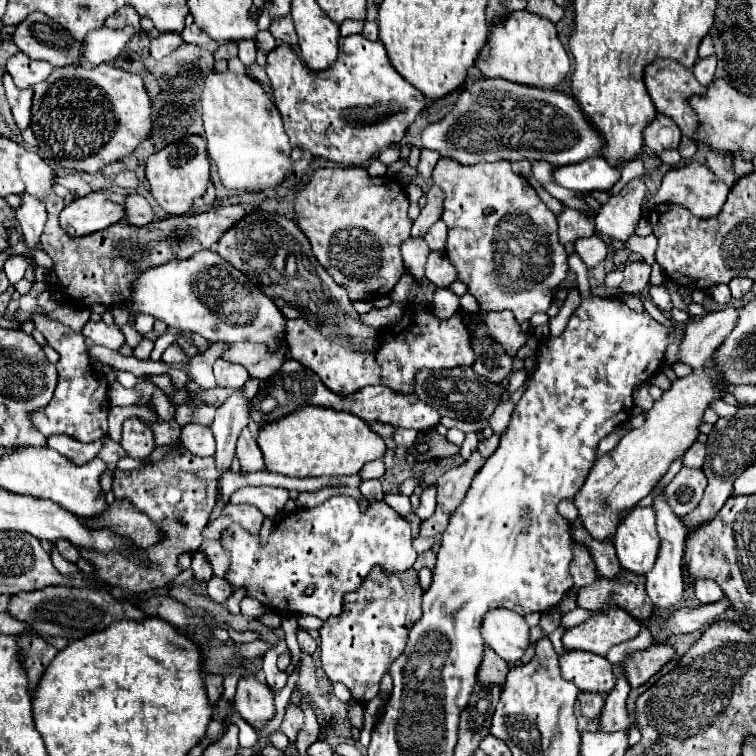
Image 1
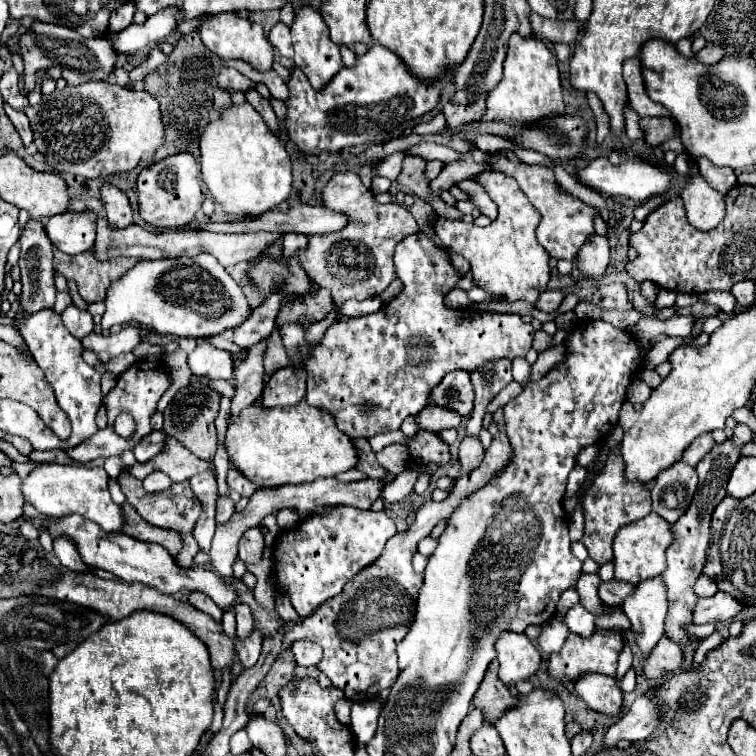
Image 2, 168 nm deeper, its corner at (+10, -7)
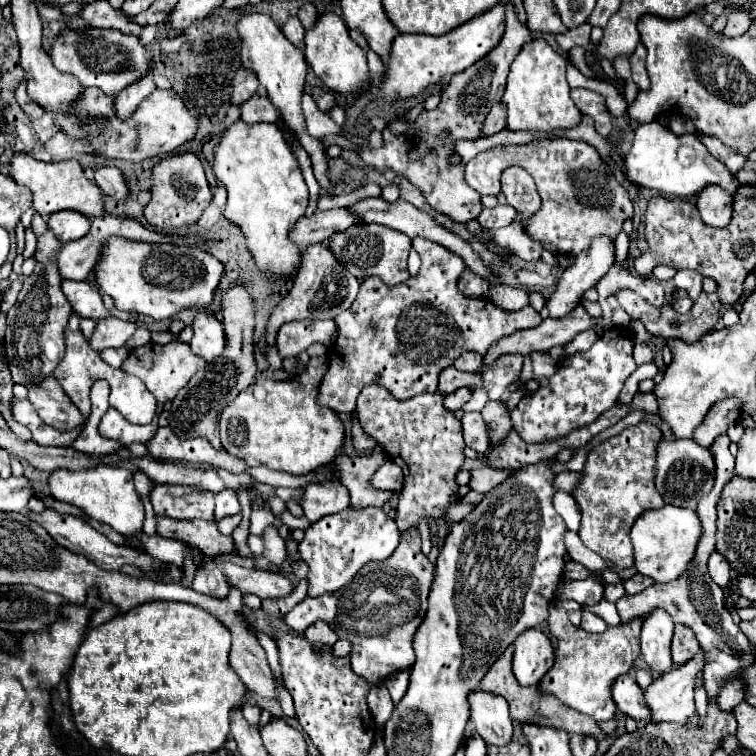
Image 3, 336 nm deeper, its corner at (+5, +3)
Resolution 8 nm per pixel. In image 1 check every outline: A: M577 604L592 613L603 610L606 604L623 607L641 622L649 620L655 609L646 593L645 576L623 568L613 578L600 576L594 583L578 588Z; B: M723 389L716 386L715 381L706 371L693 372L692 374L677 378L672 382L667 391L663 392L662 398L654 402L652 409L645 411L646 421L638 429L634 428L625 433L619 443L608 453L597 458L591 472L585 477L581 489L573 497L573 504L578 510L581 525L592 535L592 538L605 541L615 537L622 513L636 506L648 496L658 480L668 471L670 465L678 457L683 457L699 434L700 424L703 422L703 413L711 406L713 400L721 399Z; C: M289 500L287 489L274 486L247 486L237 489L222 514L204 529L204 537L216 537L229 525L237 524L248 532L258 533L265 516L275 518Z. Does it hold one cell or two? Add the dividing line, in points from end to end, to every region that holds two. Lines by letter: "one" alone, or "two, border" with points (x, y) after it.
A: one
B: one
C: two, border (229, 504), (253, 504), (265, 515)

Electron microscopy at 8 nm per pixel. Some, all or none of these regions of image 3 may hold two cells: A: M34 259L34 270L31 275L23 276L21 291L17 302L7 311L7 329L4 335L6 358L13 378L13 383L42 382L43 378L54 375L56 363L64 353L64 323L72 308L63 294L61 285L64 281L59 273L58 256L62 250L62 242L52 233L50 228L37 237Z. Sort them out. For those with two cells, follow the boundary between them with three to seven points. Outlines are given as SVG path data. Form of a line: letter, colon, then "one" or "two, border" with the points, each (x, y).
A: one

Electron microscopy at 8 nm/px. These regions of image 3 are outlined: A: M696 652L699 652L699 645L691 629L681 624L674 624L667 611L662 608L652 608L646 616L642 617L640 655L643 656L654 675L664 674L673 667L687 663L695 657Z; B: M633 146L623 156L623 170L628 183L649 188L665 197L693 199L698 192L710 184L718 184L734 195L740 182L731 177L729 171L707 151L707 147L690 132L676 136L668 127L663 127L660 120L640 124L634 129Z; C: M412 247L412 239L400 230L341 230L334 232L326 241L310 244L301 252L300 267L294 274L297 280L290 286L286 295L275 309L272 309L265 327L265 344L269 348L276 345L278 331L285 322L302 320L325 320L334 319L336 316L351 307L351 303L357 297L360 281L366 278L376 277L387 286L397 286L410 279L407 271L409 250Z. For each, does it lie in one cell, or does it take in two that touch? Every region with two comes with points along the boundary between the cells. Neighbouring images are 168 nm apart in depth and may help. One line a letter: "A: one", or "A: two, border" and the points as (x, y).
A: two, border (674, 624), (670, 641), (670, 655), (674, 666)
B: one
C: two, border (326, 241), (327, 248), (335, 260), (359, 281)

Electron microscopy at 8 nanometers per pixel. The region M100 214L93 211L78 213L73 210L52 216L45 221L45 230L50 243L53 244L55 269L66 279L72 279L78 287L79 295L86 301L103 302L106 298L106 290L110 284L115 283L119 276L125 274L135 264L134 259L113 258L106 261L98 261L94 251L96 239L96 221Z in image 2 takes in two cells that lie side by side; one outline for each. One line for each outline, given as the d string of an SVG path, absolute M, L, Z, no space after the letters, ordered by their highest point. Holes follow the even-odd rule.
M73 210L57 214L44 222L46 234L58 251L71 255L86 252L94 247L99 216L93 211L78 213Z
M53 247L53 252L55 269L64 278L75 282L77 292L86 303L103 302L110 284L115 283L135 264L134 259L124 257L98 261L92 249L71 255Z

